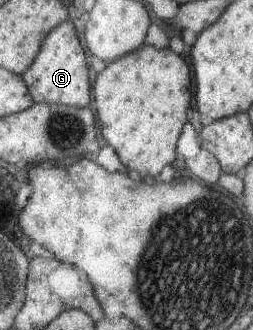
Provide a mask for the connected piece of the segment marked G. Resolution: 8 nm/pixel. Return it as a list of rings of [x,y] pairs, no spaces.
[[[70,19],[53,27],[42,40],[32,63],[19,75],[34,102],[84,108],[90,101],[88,63]]]

